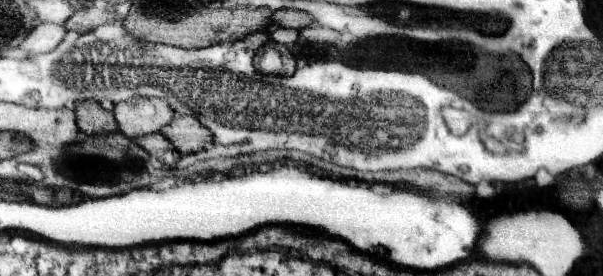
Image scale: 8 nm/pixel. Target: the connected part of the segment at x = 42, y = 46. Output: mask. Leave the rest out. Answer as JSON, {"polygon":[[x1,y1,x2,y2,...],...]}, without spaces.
{"polygon":[[40,23,28,33,28,37,20,43,20,49,26,51,28,55,40,55,52,51,66,35,66,29,62,25,52,25,52,23]]}

